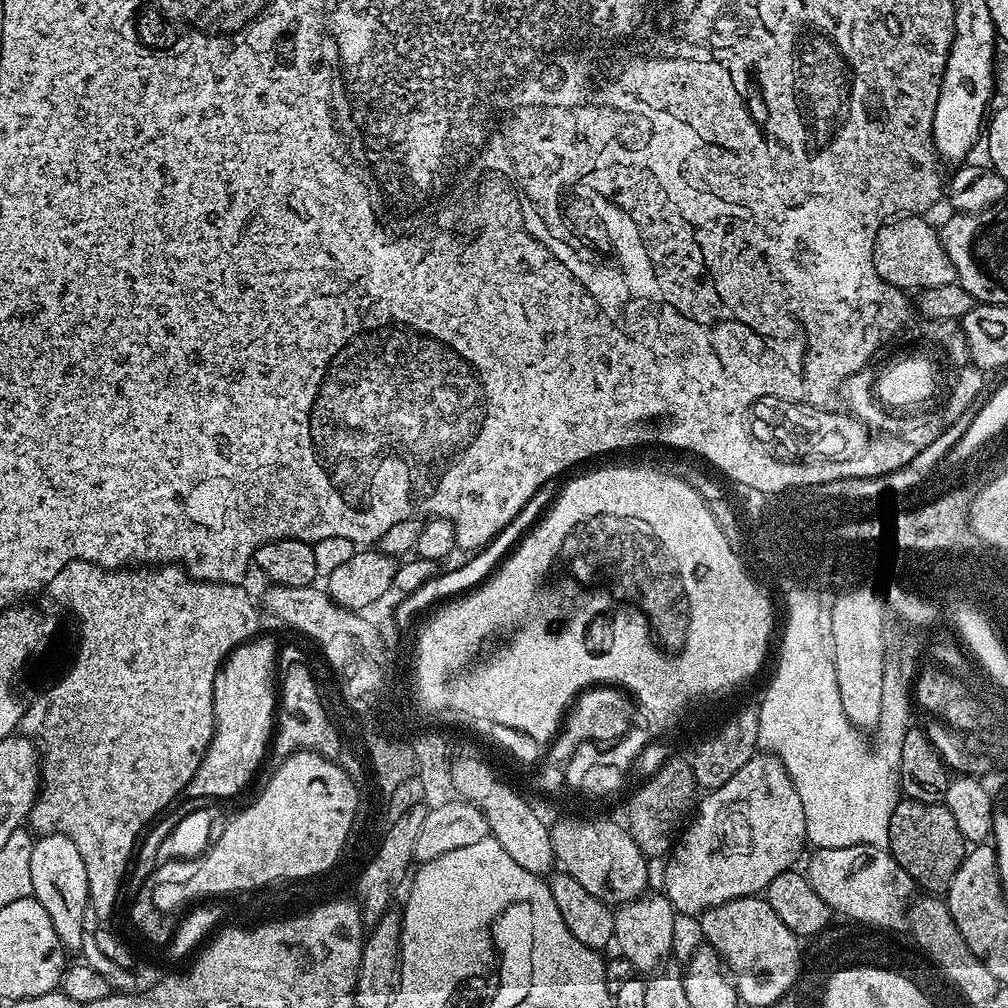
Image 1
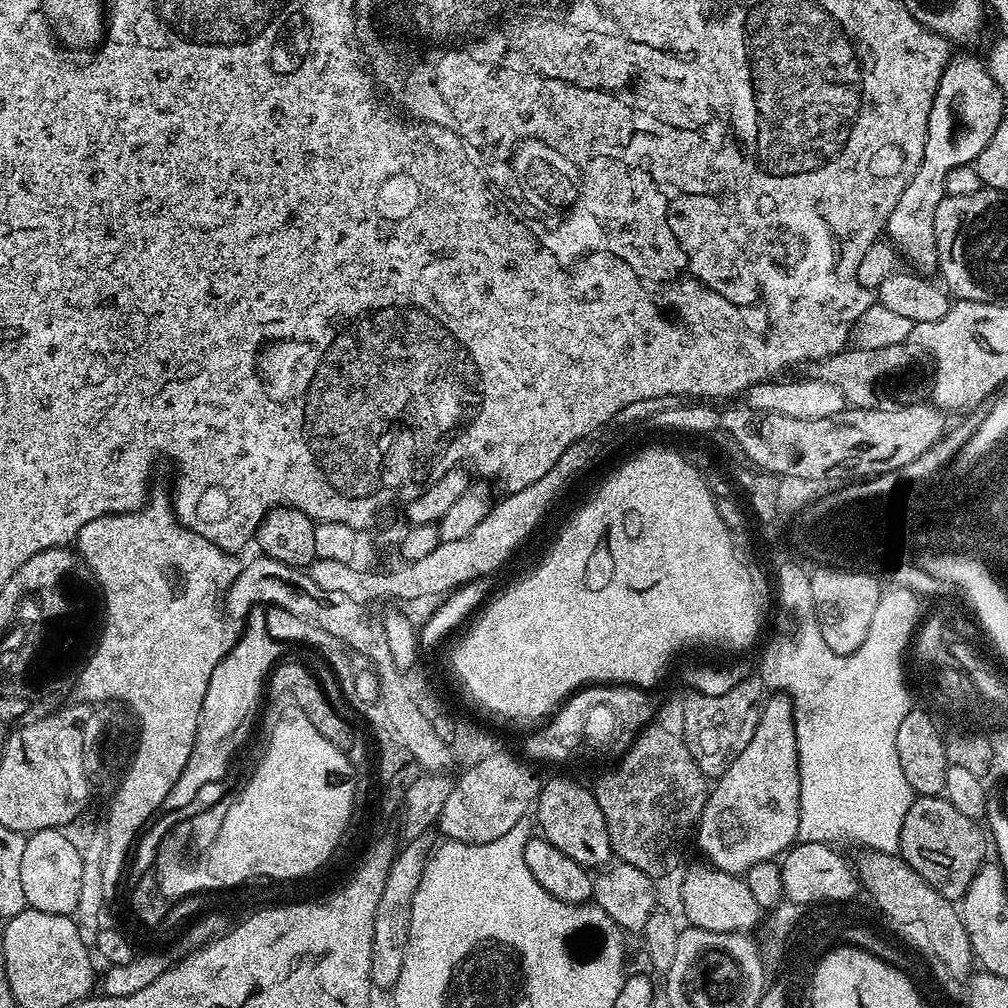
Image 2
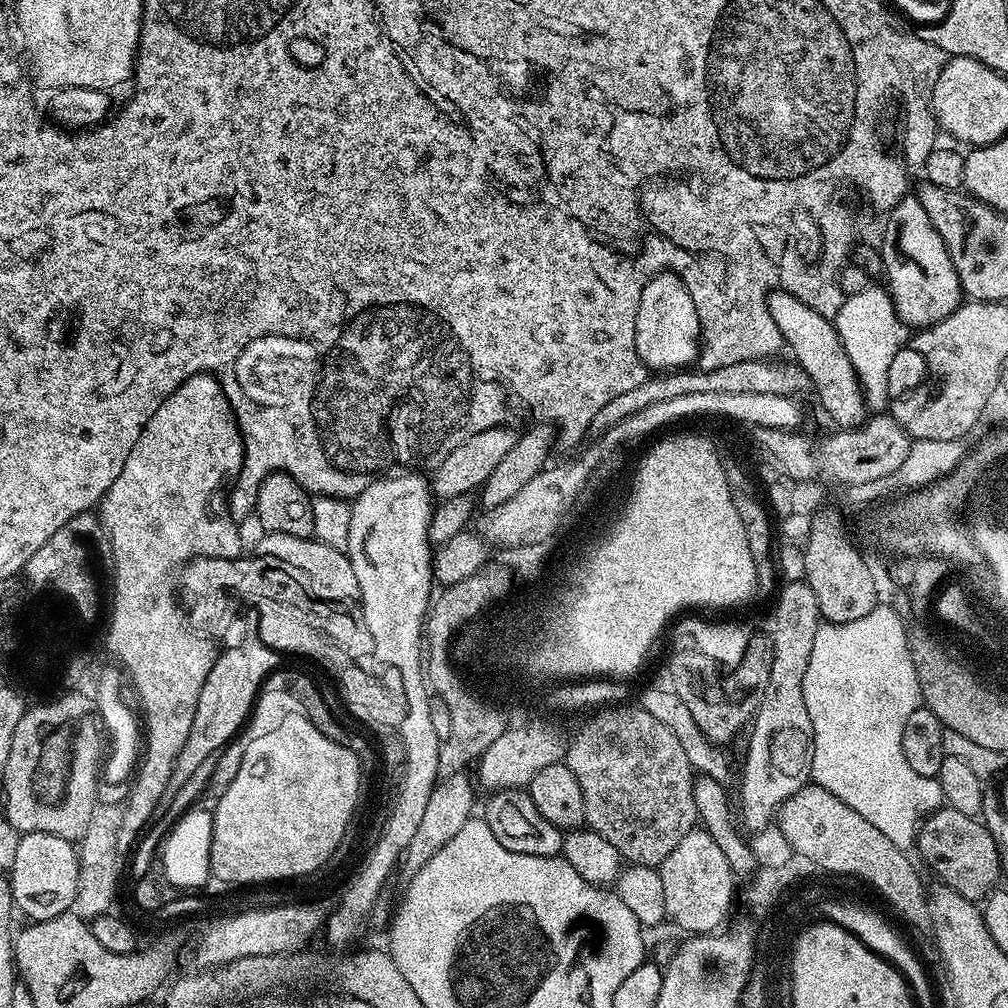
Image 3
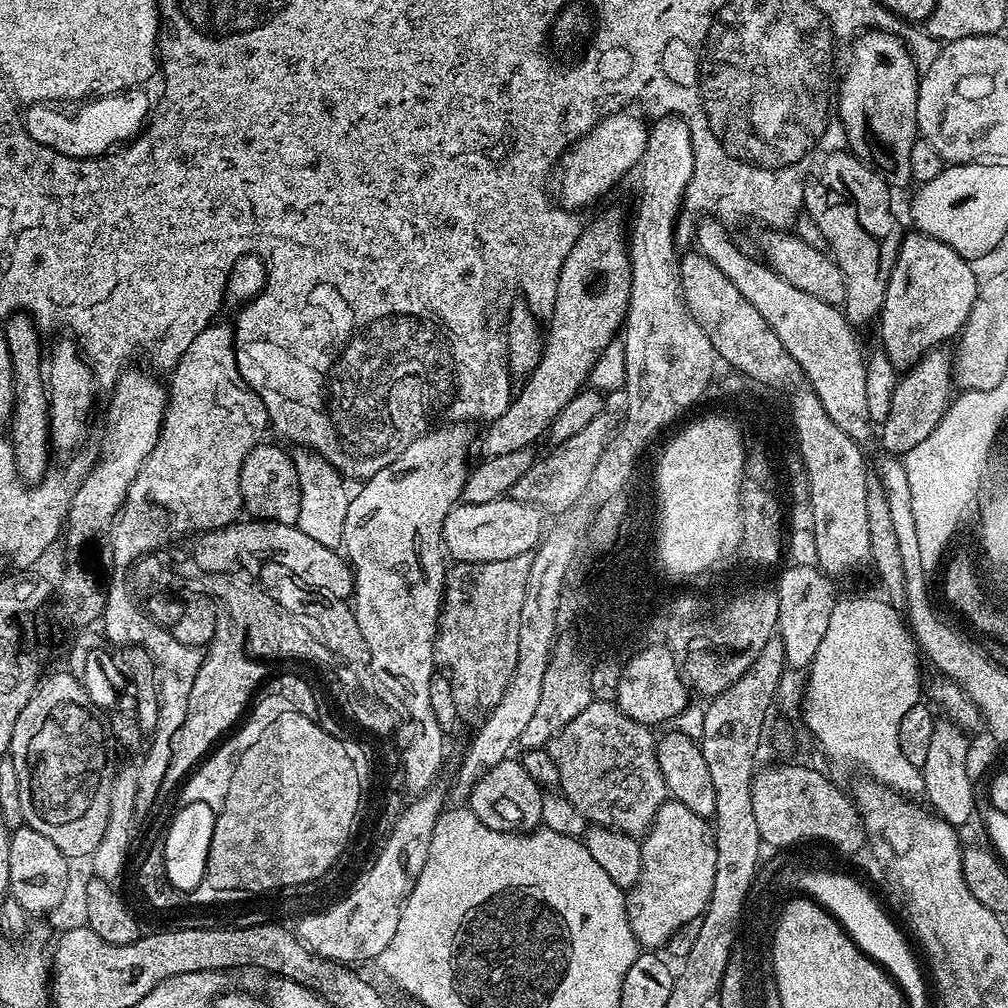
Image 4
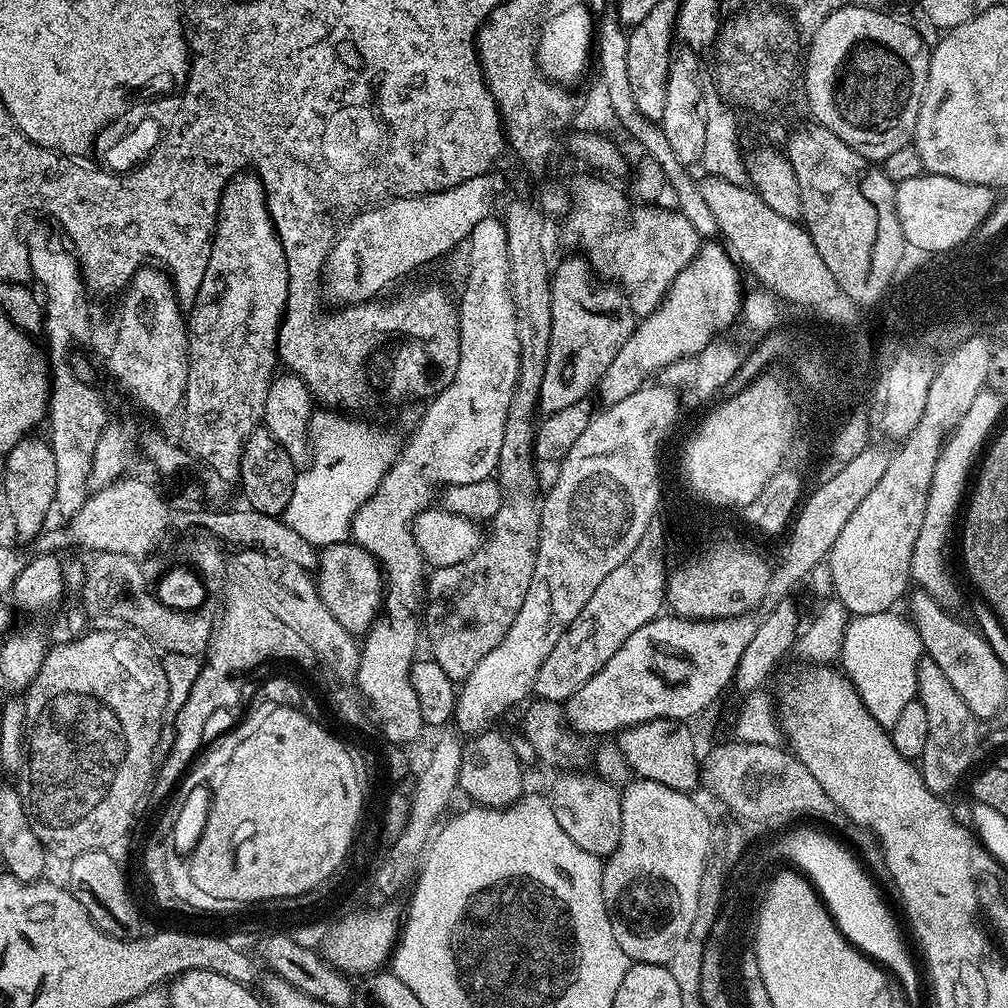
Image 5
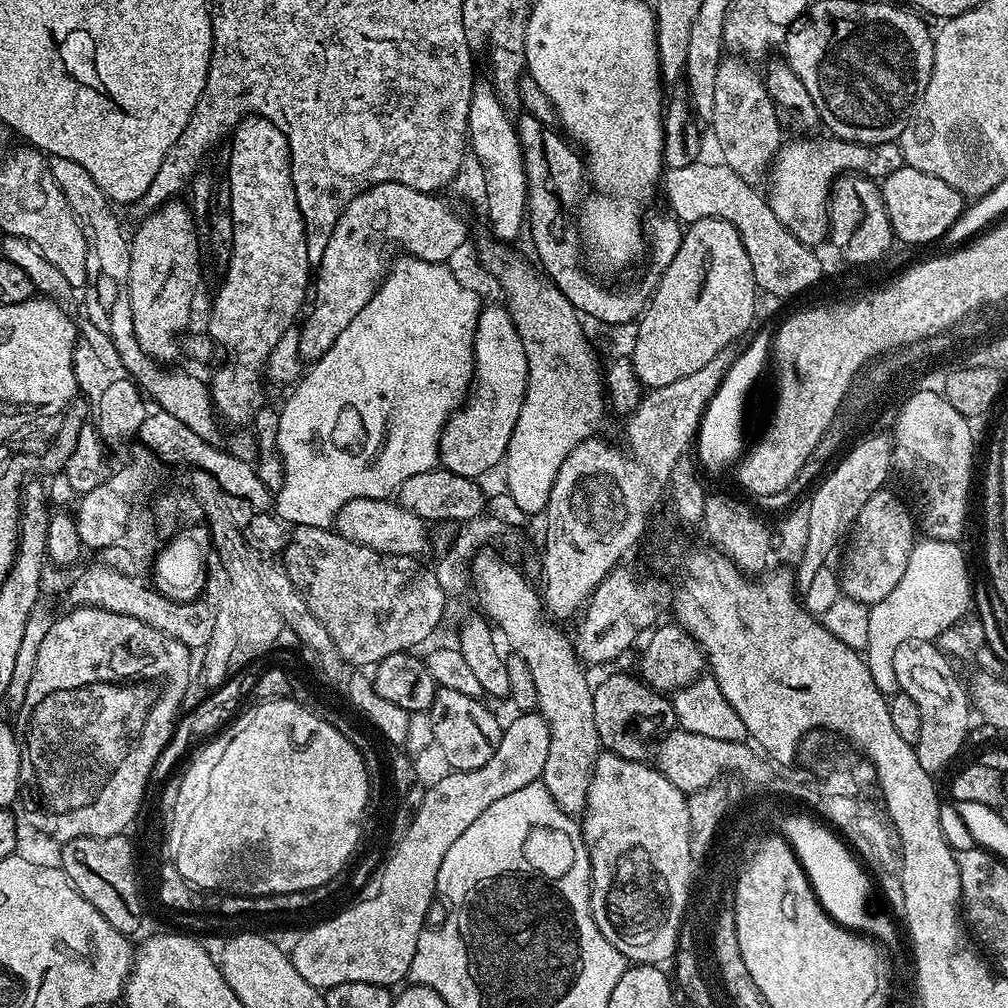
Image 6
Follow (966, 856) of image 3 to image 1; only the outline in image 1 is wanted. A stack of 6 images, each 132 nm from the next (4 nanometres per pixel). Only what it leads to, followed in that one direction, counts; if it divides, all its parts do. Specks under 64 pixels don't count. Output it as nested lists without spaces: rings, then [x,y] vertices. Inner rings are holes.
[[[901,799],[890,818],[890,834],[886,845],[902,870],[910,874],[913,885],[924,887],[928,894],[940,894],[947,889],[958,866],[966,855],[966,841],[954,822],[954,814],[944,804],[927,804]]]

